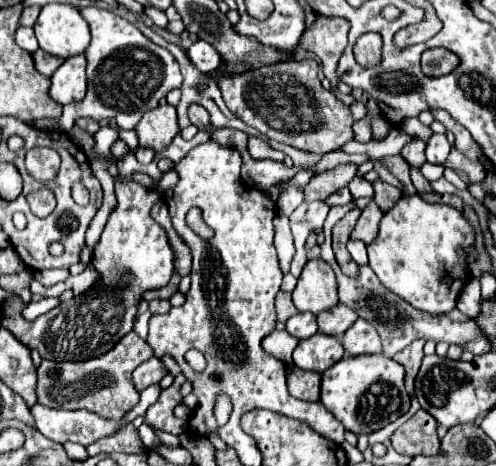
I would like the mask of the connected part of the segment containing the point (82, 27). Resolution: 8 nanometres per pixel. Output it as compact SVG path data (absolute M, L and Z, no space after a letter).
M65 3L45 5L33 29L39 49L63 59L83 53L91 41L89 25L79 9Z

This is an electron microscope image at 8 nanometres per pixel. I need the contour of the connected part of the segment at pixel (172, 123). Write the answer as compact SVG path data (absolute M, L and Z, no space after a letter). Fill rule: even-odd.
M163 105L163 107L157 107L155 111L149 111L137 123L135 133L139 135L139 147L149 147L155 153L167 149L173 137L179 133L175 107Z

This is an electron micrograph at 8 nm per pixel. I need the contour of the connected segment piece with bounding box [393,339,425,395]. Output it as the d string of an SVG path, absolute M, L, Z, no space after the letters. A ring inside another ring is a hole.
M417 339L415 343L407 345L403 351L399 351L393 359L397 363L401 363L405 367L405 387L407 387L407 393L413 395L413 383L415 383L415 377L417 377L417 371L421 367L421 359L423 359L423 345L425 345L425 339Z

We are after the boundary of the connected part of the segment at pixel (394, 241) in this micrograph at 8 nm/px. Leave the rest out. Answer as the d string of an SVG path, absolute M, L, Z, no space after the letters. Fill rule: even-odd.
M403 195L393 209L389 209L381 219L381 229L377 239L367 245L369 253L369 267L375 271L379 281L401 299L409 301L417 309L423 309L431 315L441 315L457 305L457 297L467 279L467 265L469 259L461 259L457 249L469 251L473 245L473 229L463 217L461 211L449 205L433 205L421 199L421 195Z

